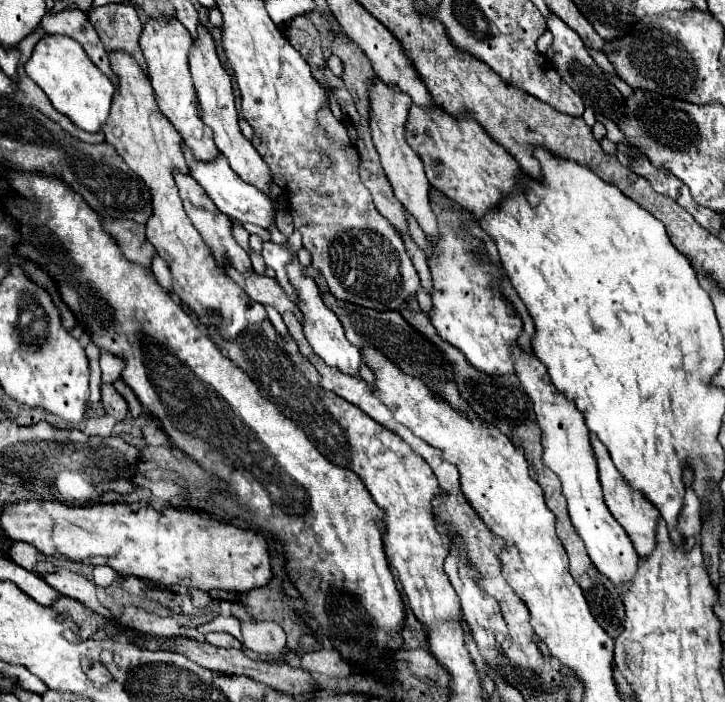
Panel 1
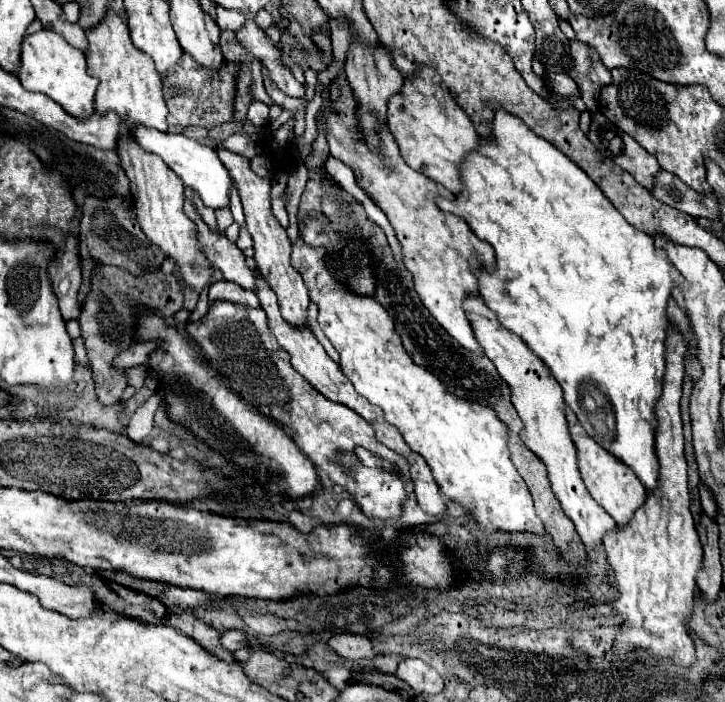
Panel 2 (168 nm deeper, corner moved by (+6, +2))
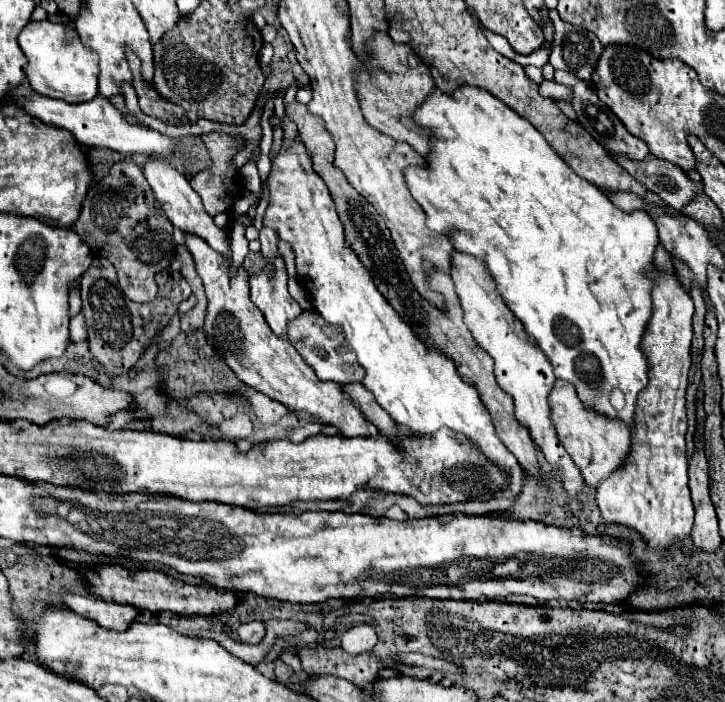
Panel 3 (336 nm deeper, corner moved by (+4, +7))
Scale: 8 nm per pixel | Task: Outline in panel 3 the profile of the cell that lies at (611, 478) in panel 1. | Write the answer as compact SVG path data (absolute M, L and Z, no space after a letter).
M556 381L550 397L550 409L552 409L552 421L556 423L558 437L574 463L580 467L588 487L596 489L600 481L606 479L606 475L612 475L618 467L622 467L630 455L630 431L620 421L610 421L598 413L588 411L580 399L576 397L576 391L566 381Z

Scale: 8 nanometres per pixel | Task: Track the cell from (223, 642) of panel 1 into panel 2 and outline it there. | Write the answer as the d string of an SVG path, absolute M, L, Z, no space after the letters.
M228 630L222 636L222 646L228 650L238 650L238 648L246 648L248 646L248 632L246 630Z

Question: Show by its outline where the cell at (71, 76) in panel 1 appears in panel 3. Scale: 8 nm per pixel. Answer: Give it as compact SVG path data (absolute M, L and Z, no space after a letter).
M30 21L20 37L18 43L28 59L26 79L30 87L46 97L62 99L66 103L84 103L98 95L98 63L96 55L80 43L76 29L68 25L58 25L52 21Z

